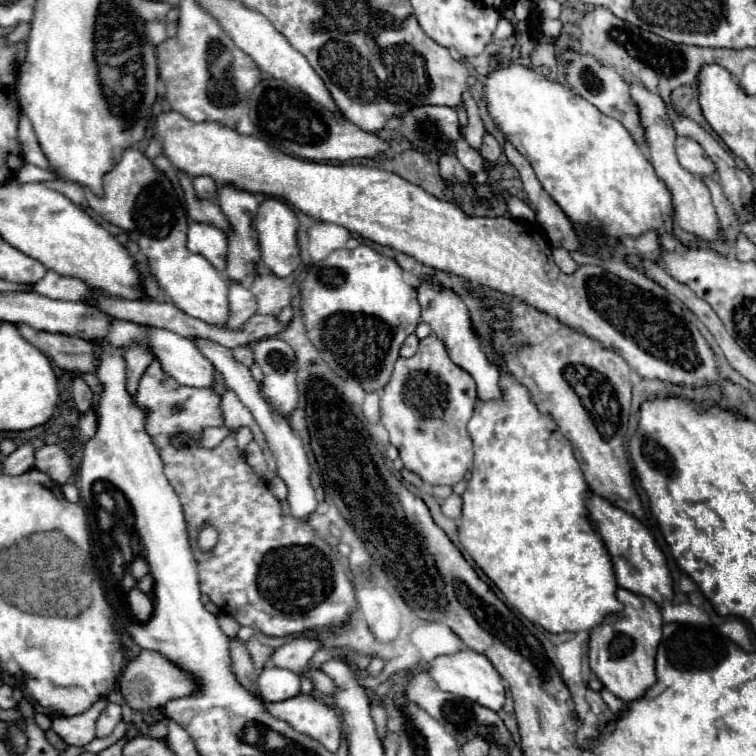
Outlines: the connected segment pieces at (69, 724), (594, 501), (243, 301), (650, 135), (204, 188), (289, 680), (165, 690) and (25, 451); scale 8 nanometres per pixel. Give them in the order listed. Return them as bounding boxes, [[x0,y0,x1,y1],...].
[[53,700,107,746],[589,496,675,606],[227,282,257,330],[621,70,721,240],[193,176,217,200],[257,668,301,702],[119,650,197,712],[1,444,35,476]]

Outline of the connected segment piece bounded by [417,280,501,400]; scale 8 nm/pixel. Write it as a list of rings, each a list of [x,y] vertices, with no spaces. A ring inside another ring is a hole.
[[[431,280],[421,282],[417,286],[417,292],[419,292],[419,304],[421,304],[421,320],[427,322],[433,328],[433,332],[445,342],[451,360],[473,376],[473,380],[477,382],[477,396],[483,398],[483,400],[499,398],[501,396],[499,366],[491,364],[487,360],[479,338],[473,334],[473,330],[471,330],[471,312],[467,308],[467,304],[463,302],[463,298],[457,296],[455,292],[445,290],[443,286],[431,284]]]

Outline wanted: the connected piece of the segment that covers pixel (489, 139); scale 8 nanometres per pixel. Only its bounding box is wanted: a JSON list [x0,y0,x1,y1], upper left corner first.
[481,132,501,162]

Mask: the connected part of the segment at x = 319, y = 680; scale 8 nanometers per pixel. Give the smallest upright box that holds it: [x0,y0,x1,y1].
[301,668,337,696]

